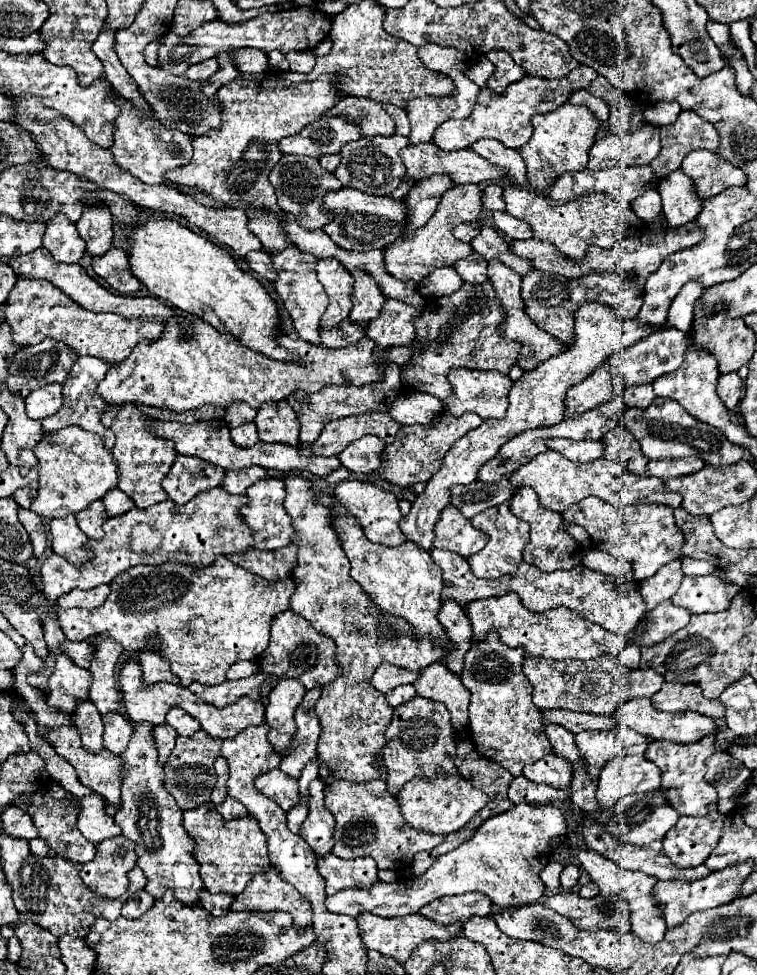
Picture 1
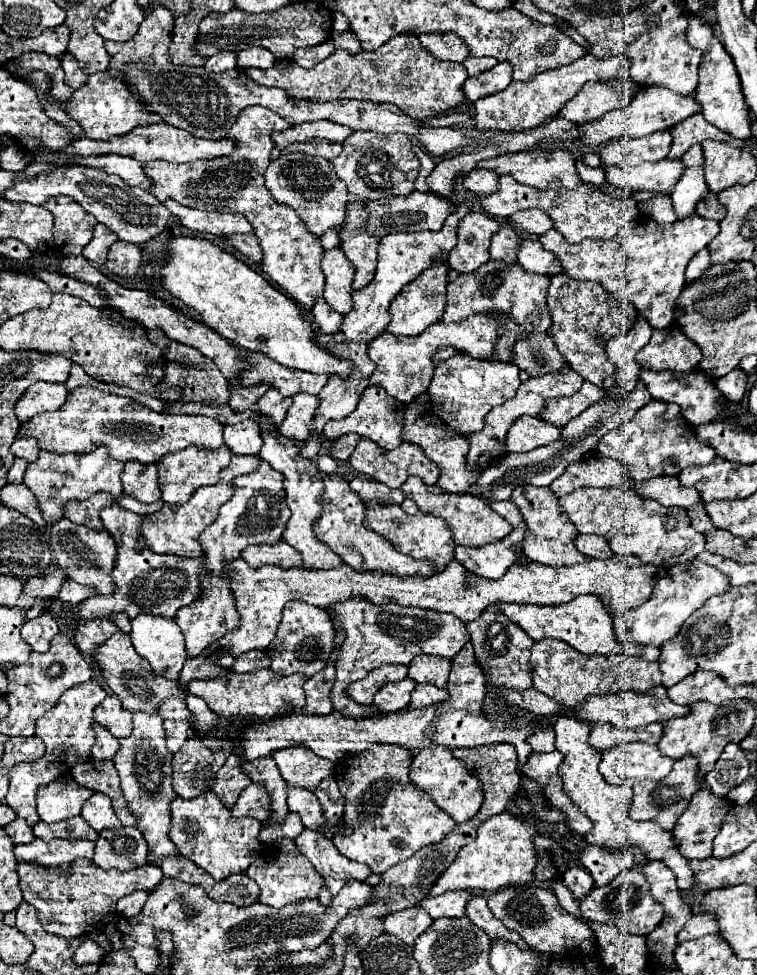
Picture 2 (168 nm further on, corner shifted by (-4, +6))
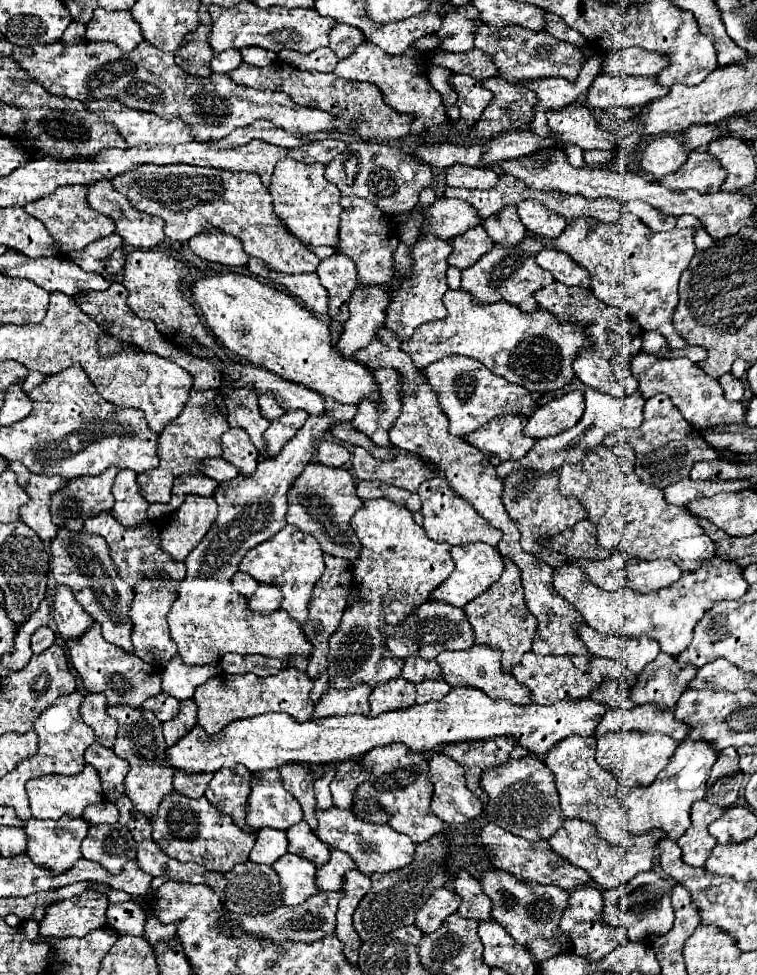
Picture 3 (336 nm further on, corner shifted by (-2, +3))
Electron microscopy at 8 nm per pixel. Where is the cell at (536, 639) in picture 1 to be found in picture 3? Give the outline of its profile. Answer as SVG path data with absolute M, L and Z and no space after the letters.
M580 624L578 634L592 656L616 660L636 676L648 662L652 662L660 654L660 646L652 638L618 638L600 634L588 624Z

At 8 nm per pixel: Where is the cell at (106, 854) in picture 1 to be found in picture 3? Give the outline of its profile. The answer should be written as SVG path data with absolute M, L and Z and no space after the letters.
M96 824L88 828L88 836L82 842L82 856L118 874L128 860L136 858L136 842L120 824Z

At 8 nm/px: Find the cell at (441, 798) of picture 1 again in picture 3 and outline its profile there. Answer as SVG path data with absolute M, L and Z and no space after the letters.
M436 752L430 766L434 782L432 812L446 824L464 824L482 814L482 802L466 788L464 770L448 756Z

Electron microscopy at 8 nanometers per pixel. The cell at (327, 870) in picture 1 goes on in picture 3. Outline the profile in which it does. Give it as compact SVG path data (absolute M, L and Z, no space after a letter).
M298 822L296 826L286 830L288 836L288 852L292 854L300 854L302 858L308 858L310 862L314 862L316 866L324 866L330 858L330 848L324 846L324 842L320 842L312 832L310 826L302 822Z

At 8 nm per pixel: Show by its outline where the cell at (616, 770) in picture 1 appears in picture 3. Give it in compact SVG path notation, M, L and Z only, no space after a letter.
M622 730L622 732L608 732L598 738L598 752L596 762L612 772L618 782L626 786L648 786L654 782L660 770L666 768L670 762L678 742L668 734L660 732L636 732L636 730Z

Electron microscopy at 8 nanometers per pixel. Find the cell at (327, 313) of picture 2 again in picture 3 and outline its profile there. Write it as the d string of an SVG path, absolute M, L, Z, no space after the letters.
M250 258L248 262L248 270L256 276L264 276L270 282L284 286L292 296L300 298L302 304L312 310L318 316L326 316L328 312L328 292L324 290L324 286L318 280L318 274L280 274L270 270L266 264L262 264L258 258Z

